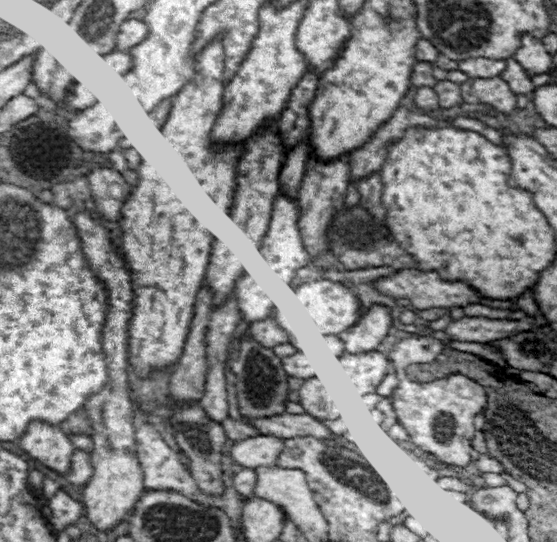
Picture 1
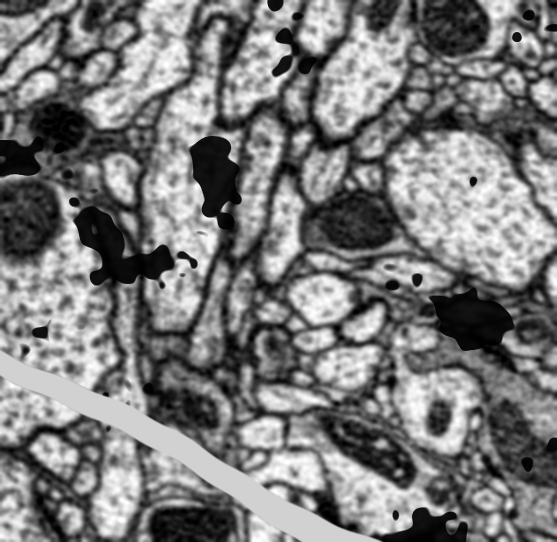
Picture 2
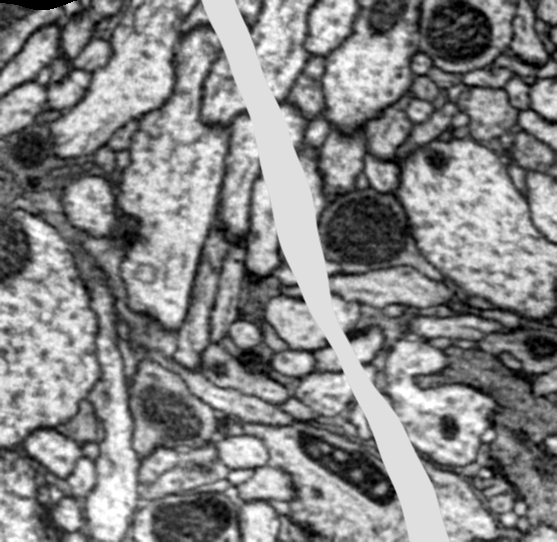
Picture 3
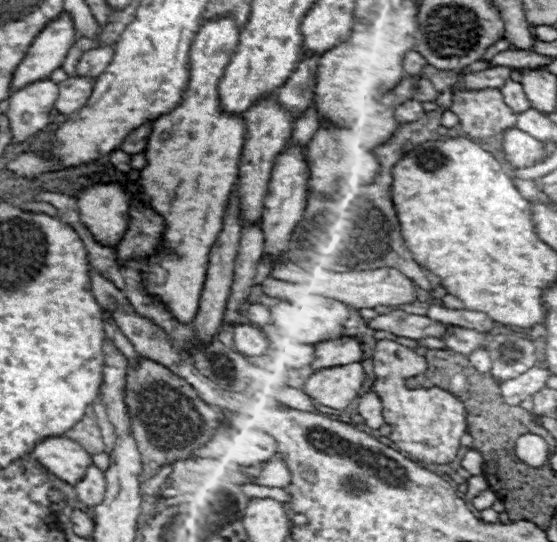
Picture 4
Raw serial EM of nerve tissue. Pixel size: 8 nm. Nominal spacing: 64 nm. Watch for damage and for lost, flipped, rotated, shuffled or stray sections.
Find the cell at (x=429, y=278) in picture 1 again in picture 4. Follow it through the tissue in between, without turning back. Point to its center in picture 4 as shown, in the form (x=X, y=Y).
(x=386, y=287)

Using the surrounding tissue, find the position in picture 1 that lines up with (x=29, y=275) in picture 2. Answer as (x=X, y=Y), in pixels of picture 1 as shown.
(x=14, y=296)

